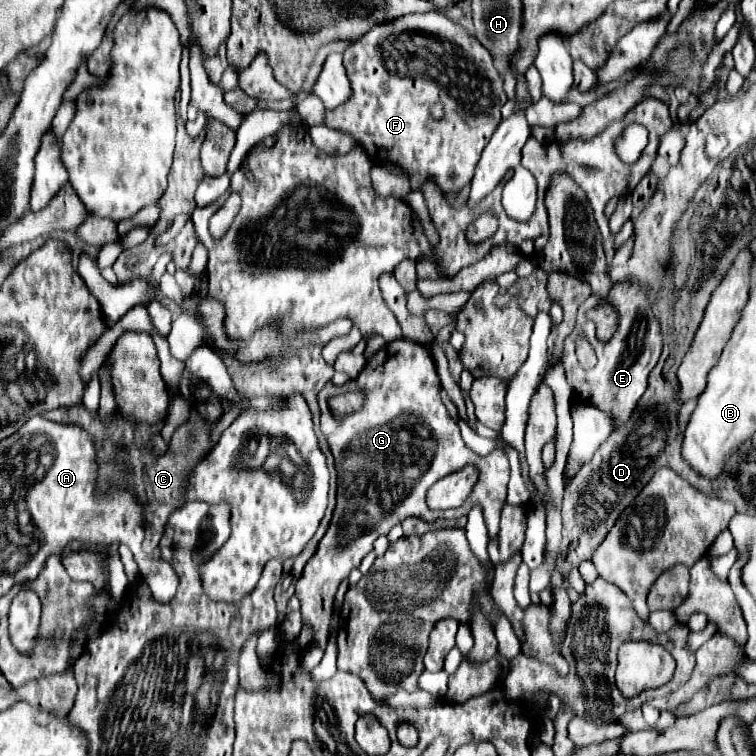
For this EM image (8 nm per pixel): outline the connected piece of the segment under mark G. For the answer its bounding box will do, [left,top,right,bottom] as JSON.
[295,338,509,650]

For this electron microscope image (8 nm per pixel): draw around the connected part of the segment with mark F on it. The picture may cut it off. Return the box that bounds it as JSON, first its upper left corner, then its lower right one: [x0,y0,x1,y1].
[323,12,507,194]

